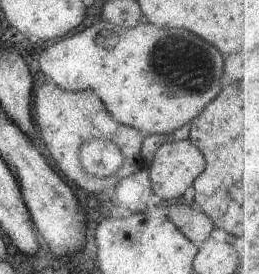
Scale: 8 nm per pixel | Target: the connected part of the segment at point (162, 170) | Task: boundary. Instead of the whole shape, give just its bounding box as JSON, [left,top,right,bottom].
[149,140,205,199]

